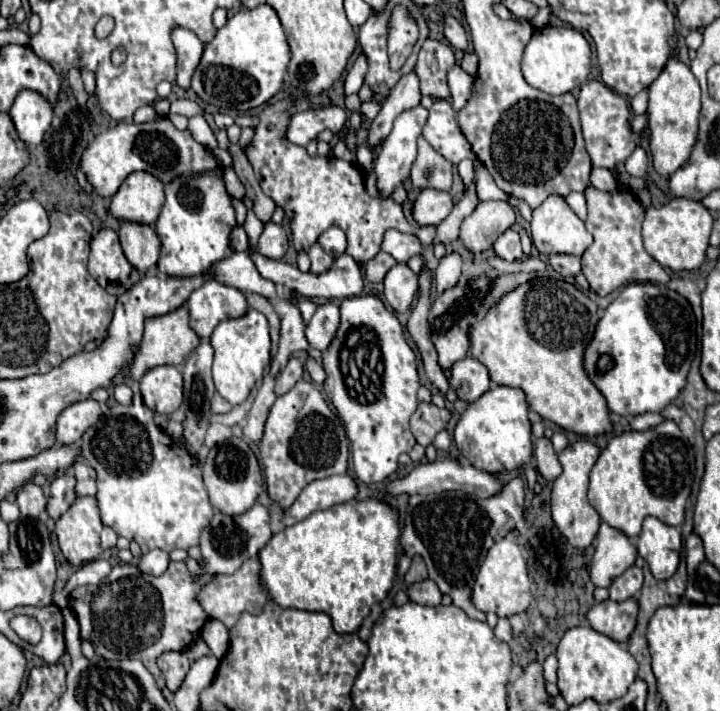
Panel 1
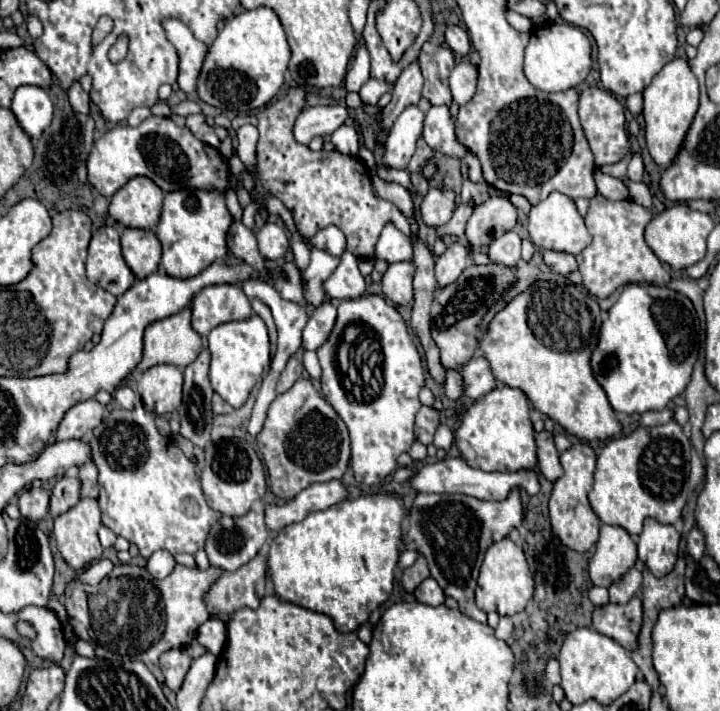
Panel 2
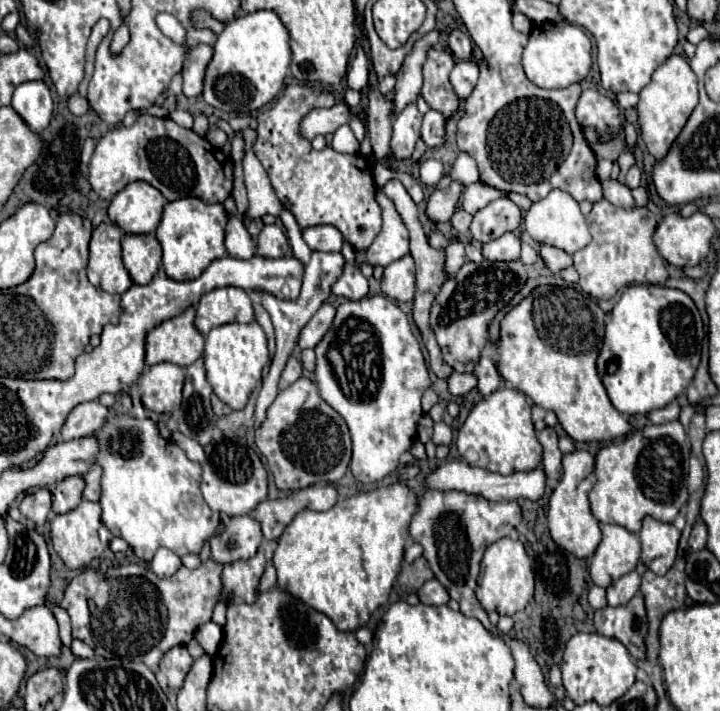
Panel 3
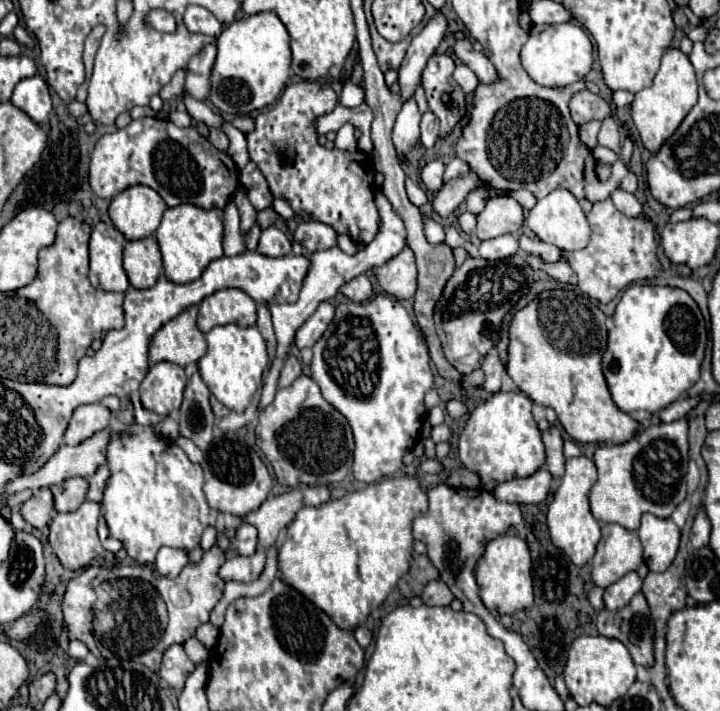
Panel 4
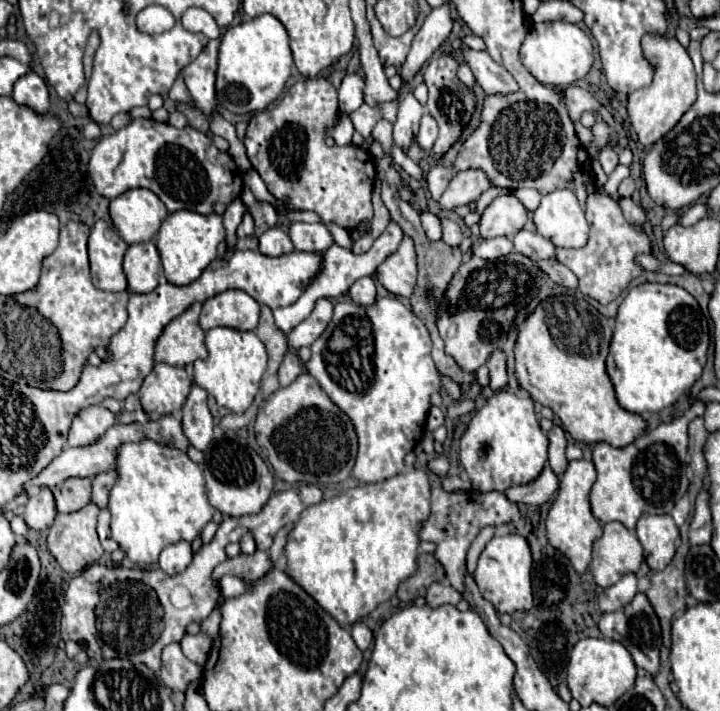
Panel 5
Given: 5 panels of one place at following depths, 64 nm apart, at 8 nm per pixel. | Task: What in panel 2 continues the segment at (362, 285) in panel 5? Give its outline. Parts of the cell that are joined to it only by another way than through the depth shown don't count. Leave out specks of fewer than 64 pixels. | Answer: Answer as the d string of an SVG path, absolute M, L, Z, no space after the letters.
M344 252L340 256L340 264L334 270L334 274L324 280L324 292L328 298L358 298L366 290L364 276L358 270L358 258L350 252Z

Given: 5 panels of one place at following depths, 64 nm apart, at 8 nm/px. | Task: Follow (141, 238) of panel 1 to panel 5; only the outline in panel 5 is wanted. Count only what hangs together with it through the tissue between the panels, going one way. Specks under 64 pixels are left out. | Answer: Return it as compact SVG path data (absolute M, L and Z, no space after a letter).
M152 240L128 246L124 256L124 272L130 292L152 292L152 288L158 284L160 270L160 254Z

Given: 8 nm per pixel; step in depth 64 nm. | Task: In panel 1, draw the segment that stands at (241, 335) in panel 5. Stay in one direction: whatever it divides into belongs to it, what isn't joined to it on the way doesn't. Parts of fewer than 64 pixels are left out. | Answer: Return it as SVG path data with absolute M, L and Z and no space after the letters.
M248 308L244 316L228 318L220 322L210 336L210 342L214 346L212 376L214 376L216 390L222 398L226 398L232 406L236 406L248 398L256 380L262 378L264 368L270 364L271 339L268 320L264 320L262 312Z

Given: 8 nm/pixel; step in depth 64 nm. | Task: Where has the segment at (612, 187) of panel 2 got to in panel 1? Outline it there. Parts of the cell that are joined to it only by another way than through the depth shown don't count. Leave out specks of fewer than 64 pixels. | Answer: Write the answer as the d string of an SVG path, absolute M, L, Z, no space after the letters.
M592 168L592 174L590 174L590 184L598 190L604 190L604 192L610 192L610 190L616 190L618 188L618 180L614 178L614 174L606 168Z

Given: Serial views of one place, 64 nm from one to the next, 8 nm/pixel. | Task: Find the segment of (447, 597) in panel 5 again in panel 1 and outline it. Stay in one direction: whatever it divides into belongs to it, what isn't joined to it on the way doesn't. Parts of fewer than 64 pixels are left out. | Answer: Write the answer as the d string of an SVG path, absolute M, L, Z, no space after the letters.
M422 580L422 582L410 584L406 594L412 602L422 604L422 606L438 606L442 600L442 594L432 580Z

